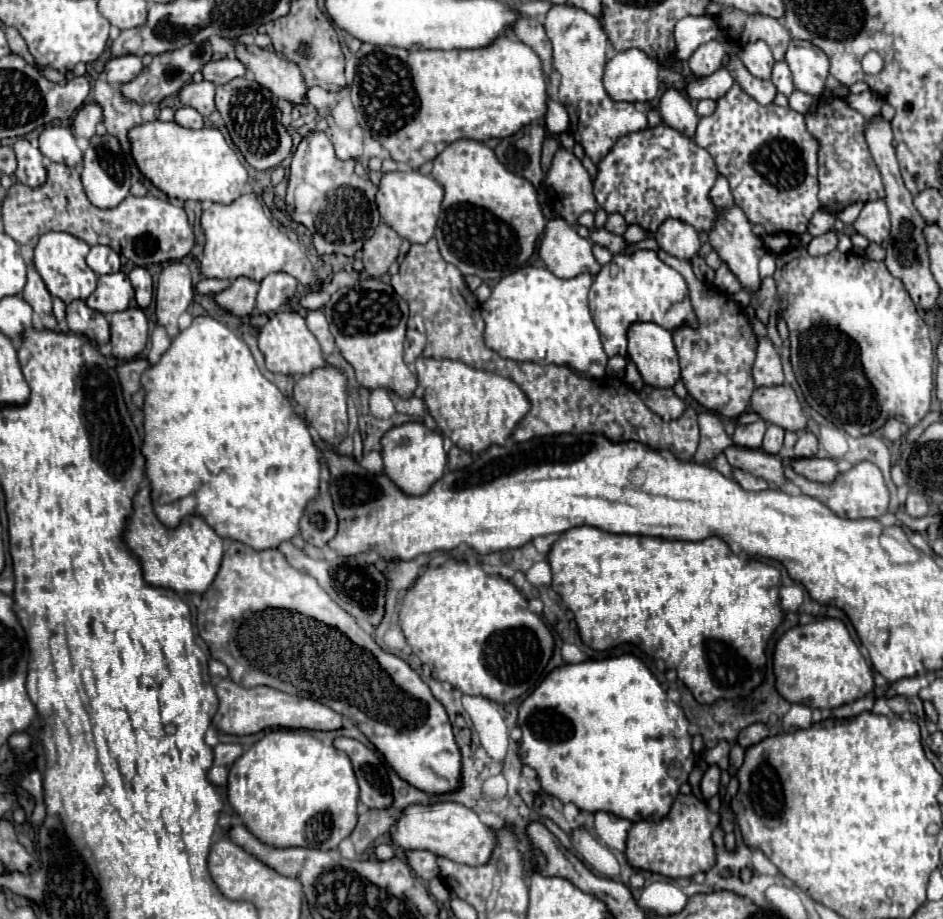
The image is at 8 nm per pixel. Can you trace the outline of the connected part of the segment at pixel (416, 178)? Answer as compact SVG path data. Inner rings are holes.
M418 170L388 172L382 176L378 184L376 204L378 204L378 212L382 220L392 230L396 230L400 238L412 244L426 244L434 236L434 230L436 230L442 196L444 196L444 190L432 176L424 176Z

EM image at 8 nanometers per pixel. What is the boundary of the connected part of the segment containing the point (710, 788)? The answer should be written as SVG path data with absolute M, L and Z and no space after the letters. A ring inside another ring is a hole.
M710 766L710 768L704 772L704 778L702 778L702 782L700 782L702 796L708 800L708 798L712 798L714 794L718 794L718 788L720 788L720 768L718 768L718 766Z

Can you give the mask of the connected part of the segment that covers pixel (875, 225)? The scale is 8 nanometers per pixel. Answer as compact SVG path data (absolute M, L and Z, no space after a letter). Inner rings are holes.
M874 200L866 202L860 216L852 224L858 234L868 238L870 242L882 244L888 234L890 234L890 218L888 218L888 208L884 200Z

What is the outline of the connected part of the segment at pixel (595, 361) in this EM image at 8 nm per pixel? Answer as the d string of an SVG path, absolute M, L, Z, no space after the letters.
M524 266L504 276L494 286L492 296L482 304L486 346L502 358L570 366L590 378L602 378L608 356L588 310L590 284L592 274L588 272L562 280L550 270L536 266Z

